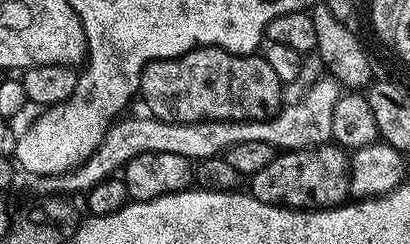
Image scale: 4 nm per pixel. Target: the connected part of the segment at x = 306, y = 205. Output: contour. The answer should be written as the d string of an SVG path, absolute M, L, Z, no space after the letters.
M336 144L311 147L309 150L286 150L274 156L267 168L252 174L251 193L255 200L263 204L284 206L290 210L331 210L342 205L350 197L349 160L350 155Z

